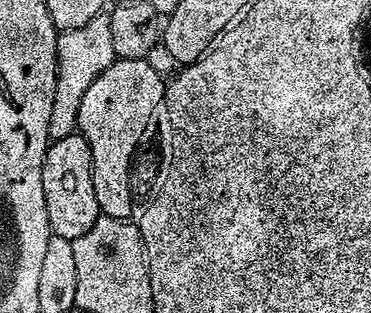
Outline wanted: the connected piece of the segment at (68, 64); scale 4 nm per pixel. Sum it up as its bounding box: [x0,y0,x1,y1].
[48,16,116,141]

